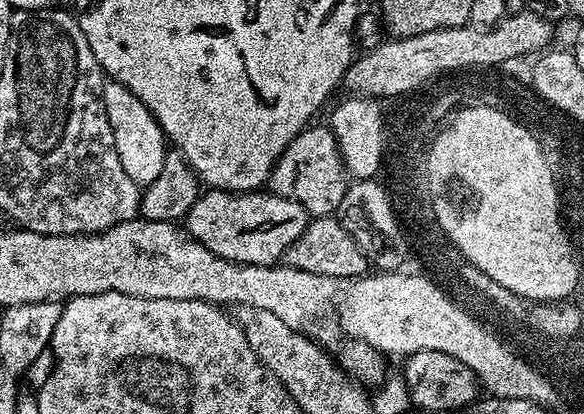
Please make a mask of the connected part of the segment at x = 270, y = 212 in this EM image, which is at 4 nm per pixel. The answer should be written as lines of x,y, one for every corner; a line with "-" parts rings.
213,190
201,193
186,215
186,233
195,242
201,242
210,252
227,262
240,262
243,266
271,266
277,263
287,250
288,245
307,228
310,215
301,202
280,198
271,192
233,192

